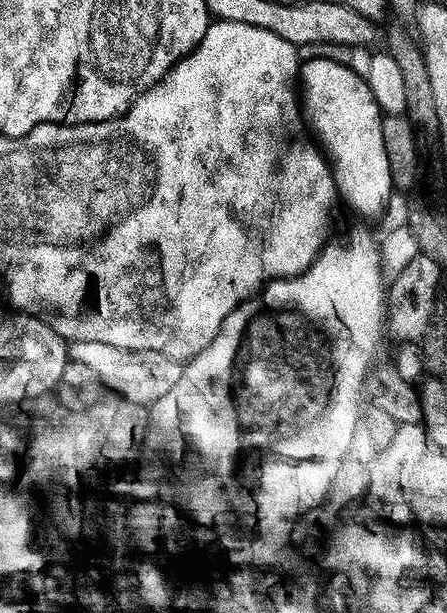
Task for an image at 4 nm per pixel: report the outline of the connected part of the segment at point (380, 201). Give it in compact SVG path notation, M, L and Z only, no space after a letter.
M312 56L307 62L305 59L300 66L300 109L313 137L321 143L328 155L341 201L346 201L362 218L380 217L395 187L390 175L388 153L384 150L384 133L381 131L384 115L365 77L336 60L319 56Z

